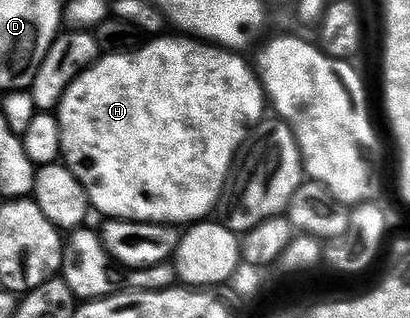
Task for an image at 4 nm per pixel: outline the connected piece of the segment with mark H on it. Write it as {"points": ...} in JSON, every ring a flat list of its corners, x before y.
{"points":[[157,36,146,41,132,54,106,54,98,58,97,63,79,80,75,80,67,88,60,106,55,113,61,129,61,158,69,171,83,184,89,197,89,205,106,219,121,218,125,222,160,222,162,224,196,224,208,219,209,214,218,209,221,193,225,190,225,182,229,178,229,169,235,165,239,151,244,147,251,131,266,117,267,95,261,79,254,67,244,62,240,53,214,46,192,36,176,36,165,38]]}

